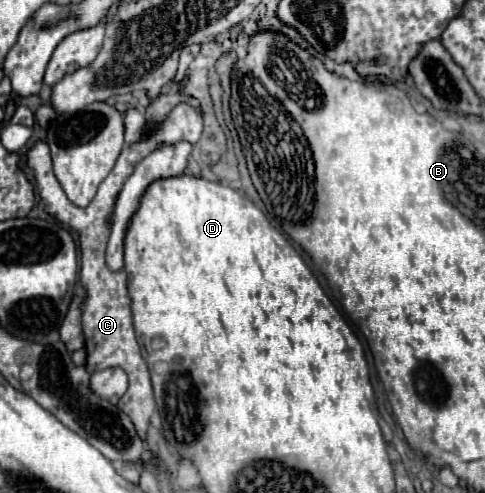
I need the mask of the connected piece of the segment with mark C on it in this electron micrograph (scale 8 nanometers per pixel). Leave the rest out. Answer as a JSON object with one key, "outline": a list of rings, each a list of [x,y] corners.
{"outline":[[[180,103],[164,121],[164,125],[158,131],[152,131],[146,135],[144,141],[132,145],[132,147],[124,147],[114,169],[110,171],[110,175],[104,179],[104,183],[98,187],[96,197],[92,199],[92,203],[86,209],[76,207],[74,203],[68,201],[64,189],[60,187],[58,179],[54,177],[52,171],[52,161],[50,161],[50,151],[46,143],[36,143],[30,151],[28,151],[28,165],[34,169],[36,175],[36,183],[40,189],[40,197],[46,205],[46,211],[56,217],[58,221],[70,225],[72,229],[78,231],[80,235],[80,249],[82,249],[82,269],[80,269],[80,279],[82,285],[88,289],[88,297],[86,303],[82,307],[82,317],[84,317],[84,337],[86,337],[86,353],[88,353],[88,361],[86,361],[86,369],[88,371],[100,371],[106,367],[122,367],[130,379],[130,387],[128,391],[122,395],[122,399],[118,401],[118,407],[132,419],[132,423],[138,429],[138,435],[144,439],[146,437],[146,429],[150,425],[150,417],[156,409],[156,401],[154,401],[154,393],[152,393],[152,383],[150,383],[150,373],[146,367],[146,361],[142,359],[140,353],[140,345],[136,341],[136,333],[134,333],[134,325],[132,325],[132,299],[128,299],[128,283],[126,283],[126,273],[124,271],[110,271],[104,263],[104,251],[106,251],[106,243],[108,243],[108,235],[110,235],[110,227],[108,227],[108,215],[114,209],[116,197],[126,181],[126,177],[132,173],[132,167],[146,157],[150,151],[154,151],[156,147],[160,147],[162,143],[178,143],[178,141],[188,141],[188,143],[196,143],[200,139],[202,133],[202,117],[200,113],[188,105],[188,103]]]}

